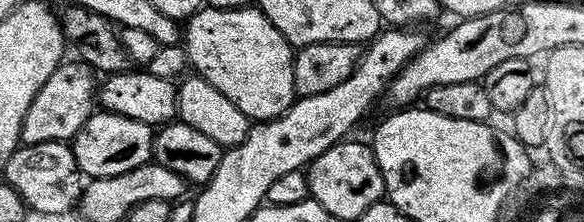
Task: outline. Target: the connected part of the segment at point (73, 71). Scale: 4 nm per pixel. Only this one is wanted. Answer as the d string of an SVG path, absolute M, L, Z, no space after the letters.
M79 61L61 62L59 67L50 73L46 85L38 89L26 117L22 121L20 142L41 143L42 141L70 141L86 125L86 121L98 107L98 79L91 67Z

